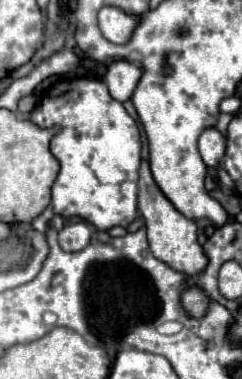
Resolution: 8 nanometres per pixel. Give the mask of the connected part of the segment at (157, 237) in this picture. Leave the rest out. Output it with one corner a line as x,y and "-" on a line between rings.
142,161
142,165
140,165
138,211
143,219
146,219
148,241
150,241
150,249
156,259
164,261
166,265
170,265
172,269
176,269
188,277
194,277
196,273
200,273
200,269
204,269
204,249
198,243
196,223
192,219
186,219
180,211
176,211
174,205
164,197
164,193
154,183
148,161

